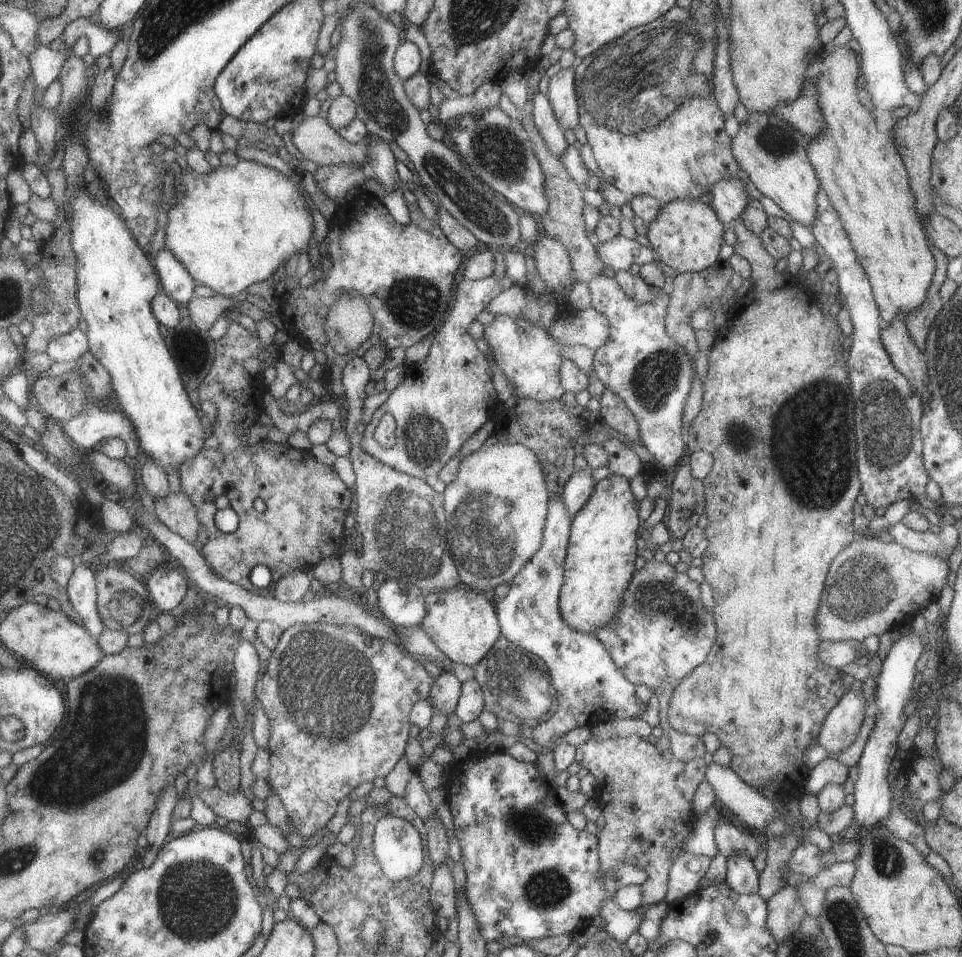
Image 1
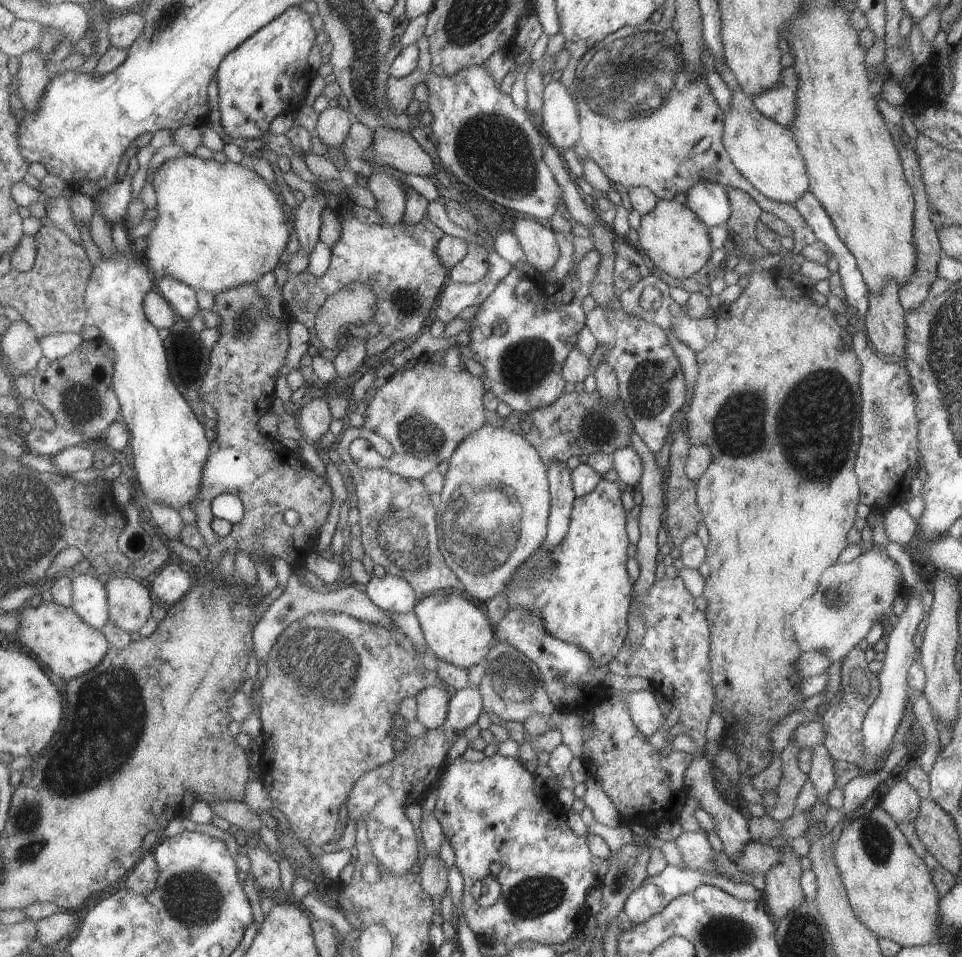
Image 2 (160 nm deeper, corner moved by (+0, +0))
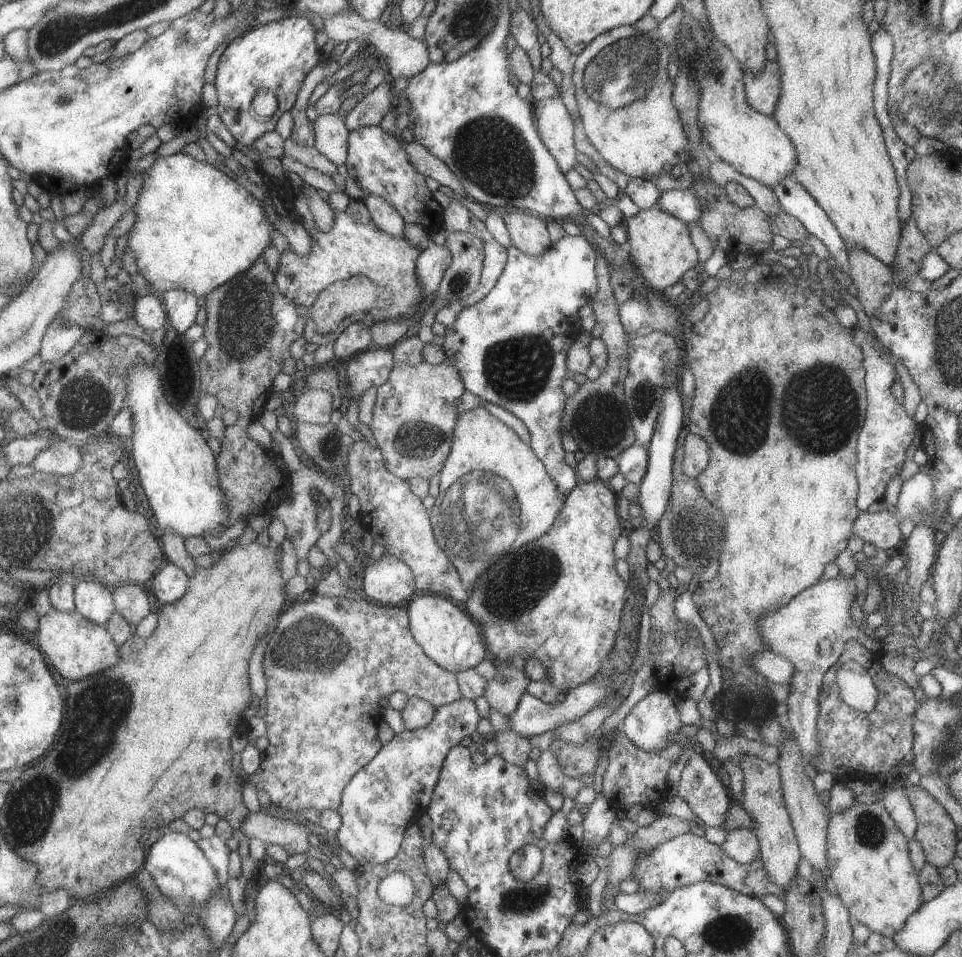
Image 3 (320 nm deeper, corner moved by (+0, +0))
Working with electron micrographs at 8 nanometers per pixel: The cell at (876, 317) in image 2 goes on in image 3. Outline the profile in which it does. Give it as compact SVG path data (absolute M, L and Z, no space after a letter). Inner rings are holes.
M861 247L847 249L848 275L853 283L853 293L867 316L888 297L894 287L889 267Z

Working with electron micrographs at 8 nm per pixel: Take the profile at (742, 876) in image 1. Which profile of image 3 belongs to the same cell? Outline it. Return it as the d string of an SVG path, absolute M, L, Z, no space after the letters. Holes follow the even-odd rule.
M698 748L686 762L675 790L704 827L720 828L729 808L729 796Z

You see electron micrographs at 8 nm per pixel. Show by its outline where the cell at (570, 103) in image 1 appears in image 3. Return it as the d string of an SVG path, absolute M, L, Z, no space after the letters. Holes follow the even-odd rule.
M559 96L534 101L532 113L539 138L555 159L559 170L565 174L571 168L573 169L573 164L576 162L573 122Z

